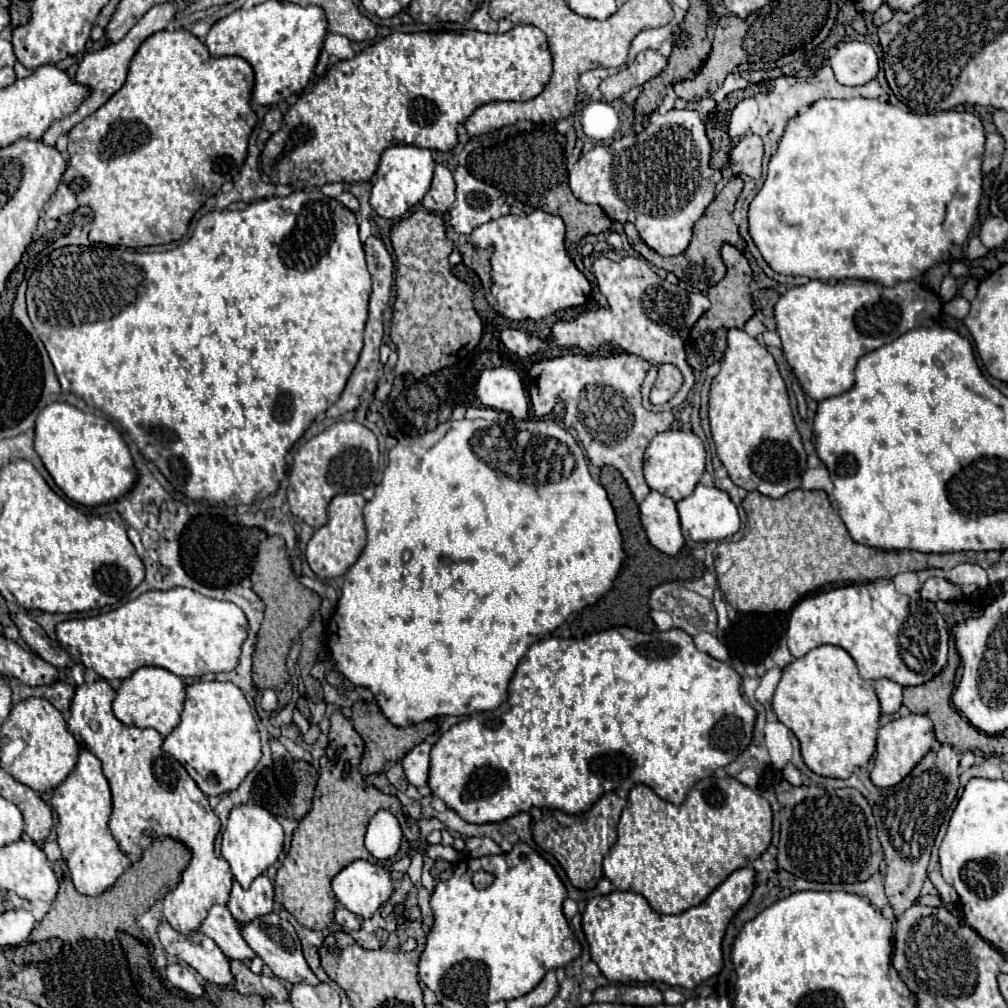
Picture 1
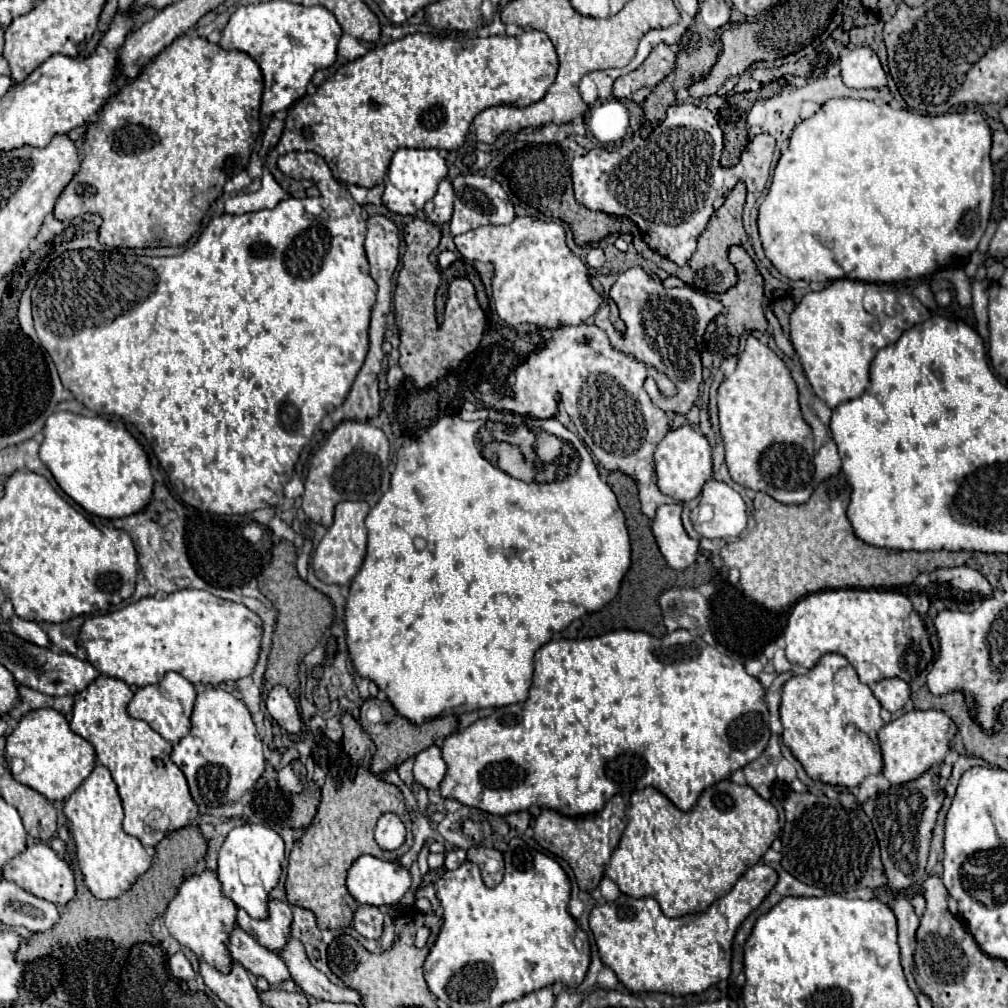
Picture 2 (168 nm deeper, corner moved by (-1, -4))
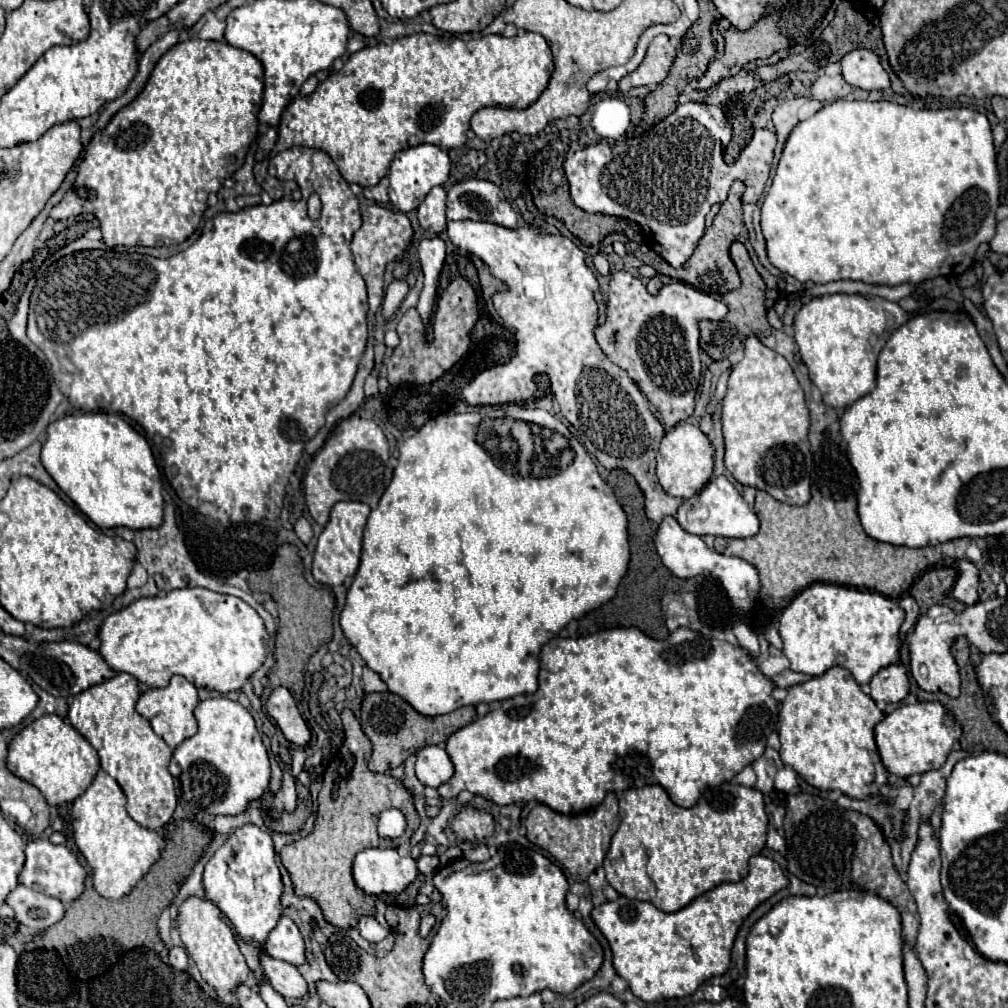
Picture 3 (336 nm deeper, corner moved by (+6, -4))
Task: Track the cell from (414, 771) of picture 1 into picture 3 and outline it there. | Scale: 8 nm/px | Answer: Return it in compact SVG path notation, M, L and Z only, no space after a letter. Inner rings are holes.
M424 746L416 754L416 776L424 786L438 788L448 782L454 772L454 764L448 758L444 746Z

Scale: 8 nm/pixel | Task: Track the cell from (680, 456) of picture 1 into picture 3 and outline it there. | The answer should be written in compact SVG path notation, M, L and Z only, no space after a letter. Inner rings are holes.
M680 422L676 424L670 432L664 434L660 442L660 450L656 454L656 476L660 486L664 488L666 494L676 496L676 498L690 498L702 490L702 486L710 480L712 468L714 468L714 448L710 440L700 432L698 426L690 422Z

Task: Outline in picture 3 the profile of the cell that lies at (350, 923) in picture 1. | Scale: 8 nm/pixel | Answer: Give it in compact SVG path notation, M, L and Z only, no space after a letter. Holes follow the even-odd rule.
M362 916L362 920L358 920L356 924L356 930L368 942L380 942L388 934L388 930L382 928L374 916Z

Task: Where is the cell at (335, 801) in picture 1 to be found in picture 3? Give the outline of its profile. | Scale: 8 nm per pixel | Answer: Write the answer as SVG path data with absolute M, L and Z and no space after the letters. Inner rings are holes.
M346 708L340 712L340 718L344 726L344 746L354 756L354 768L348 780L342 780L338 786L328 786L328 780L324 780L322 790L318 794L318 814L316 814L314 830L306 838L286 844L280 852L280 860L288 870L294 892L298 896L310 896L312 900L318 900L318 906L322 908L326 922L330 922L332 926L352 928L358 924L358 918L362 914L370 914L370 916L374 914L372 896L366 896L362 890L358 890L352 880L352 860L358 852L366 848L392 846L392 840L384 840L376 832L378 814L386 808L396 808L406 816L408 826L412 830L418 828L420 820L414 810L410 792L398 780L394 780L392 776L374 774L368 770L372 744L362 732L356 716Z

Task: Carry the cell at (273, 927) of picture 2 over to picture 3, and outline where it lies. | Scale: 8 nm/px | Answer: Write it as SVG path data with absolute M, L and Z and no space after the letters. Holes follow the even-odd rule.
M282 914L276 928L270 932L266 944L262 946L262 952L266 952L272 958L290 962L294 966L300 966L304 958L304 940L296 928L296 924Z

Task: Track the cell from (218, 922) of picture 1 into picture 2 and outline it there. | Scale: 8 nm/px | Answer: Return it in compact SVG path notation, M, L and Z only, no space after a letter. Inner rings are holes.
M235 926L235 930L231 932L229 950L235 962L239 962L251 974L265 978L271 986L279 986L291 980L289 968L283 962L283 958L257 944L257 940L249 936L245 930L241 930L239 926Z

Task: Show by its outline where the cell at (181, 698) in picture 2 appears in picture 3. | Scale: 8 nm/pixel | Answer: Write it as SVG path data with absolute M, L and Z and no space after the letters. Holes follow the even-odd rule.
M172 676L168 686L164 688L150 688L148 692L140 694L136 702L136 712L144 716L152 730L164 738L164 742L174 750L182 740L190 738L198 728L194 720L194 706L198 704L198 692L194 684L190 684L184 676Z

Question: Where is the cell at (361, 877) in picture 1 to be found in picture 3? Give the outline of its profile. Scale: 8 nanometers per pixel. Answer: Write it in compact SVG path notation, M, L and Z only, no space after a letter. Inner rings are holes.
M368 848L354 858L352 876L362 892L380 896L404 892L404 888L416 880L418 872L412 856L400 856L392 848Z

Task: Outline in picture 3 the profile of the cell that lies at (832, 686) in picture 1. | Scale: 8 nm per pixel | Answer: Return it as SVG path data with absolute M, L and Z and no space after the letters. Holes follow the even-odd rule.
M832 666L822 676L814 676L802 684L790 686L786 700L780 704L780 756L782 762L798 776L802 776L810 786L822 790L842 790L852 798L868 798L870 794L878 794L880 786L886 784L888 772L884 770L876 742L874 742L874 726L884 718L874 700L862 692L862 688L854 682L852 674L846 668Z

